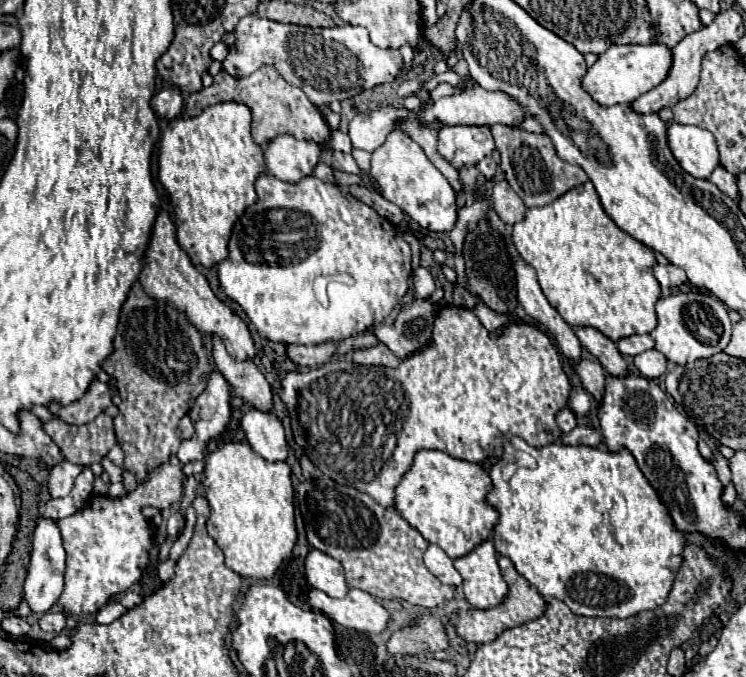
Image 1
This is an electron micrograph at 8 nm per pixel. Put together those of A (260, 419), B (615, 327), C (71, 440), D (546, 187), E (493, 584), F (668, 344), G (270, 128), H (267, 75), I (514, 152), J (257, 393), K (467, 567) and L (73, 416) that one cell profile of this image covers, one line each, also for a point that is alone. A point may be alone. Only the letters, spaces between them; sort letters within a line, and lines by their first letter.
A
B
C
D I
E K
F
G H
J
L

